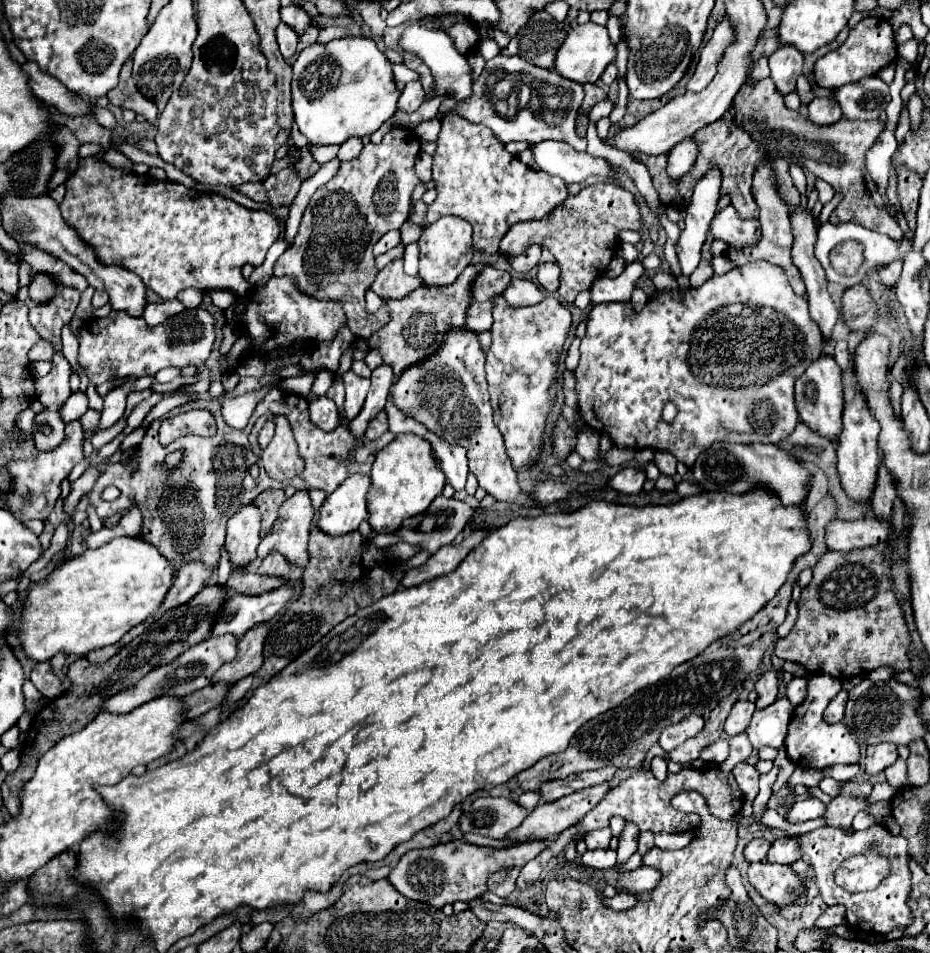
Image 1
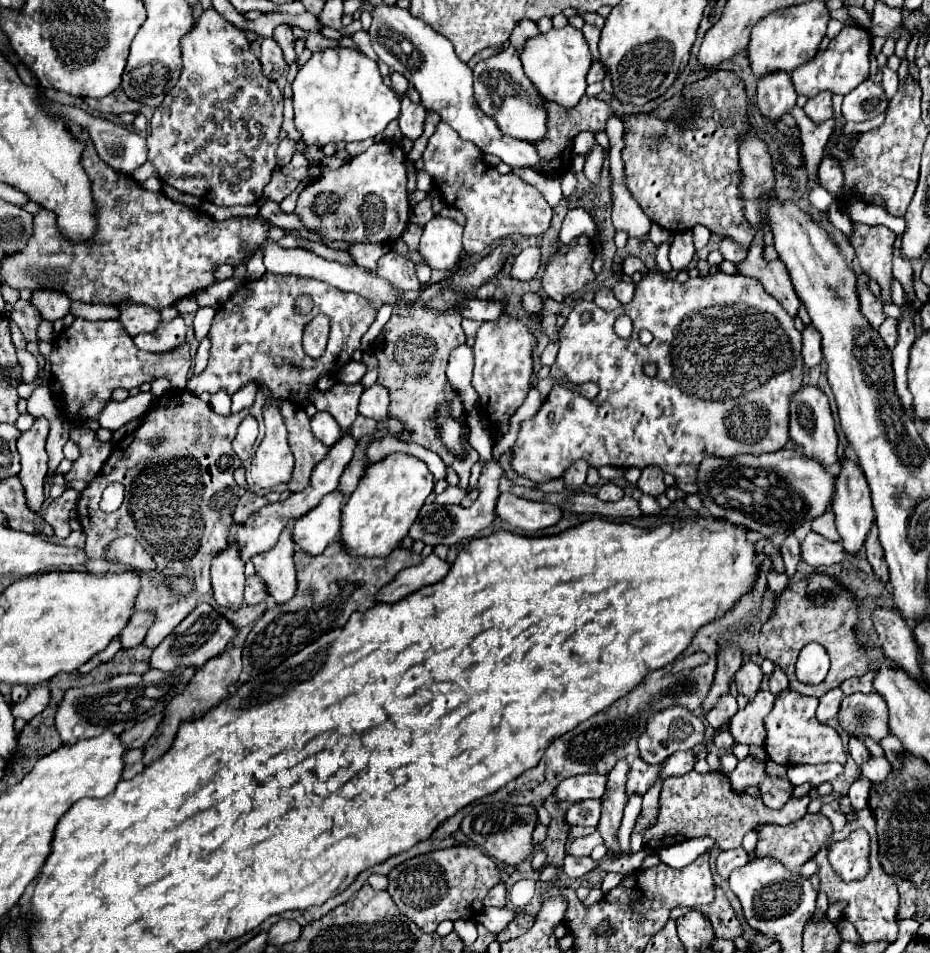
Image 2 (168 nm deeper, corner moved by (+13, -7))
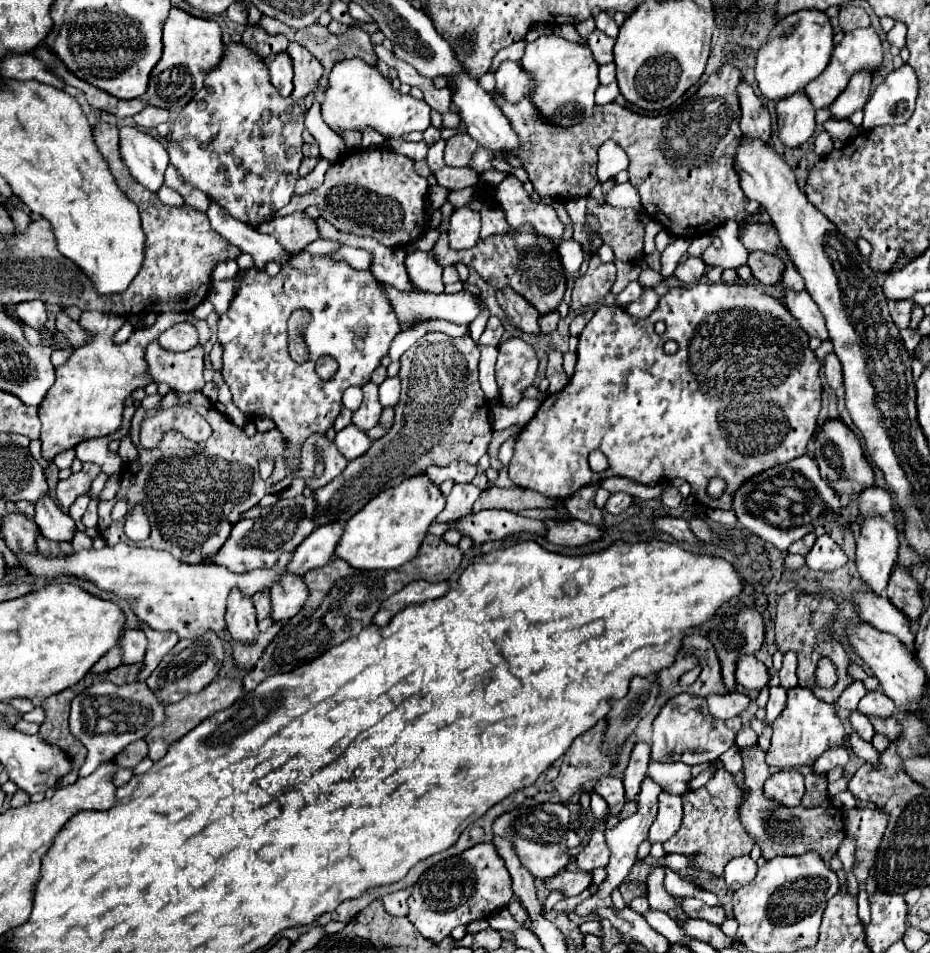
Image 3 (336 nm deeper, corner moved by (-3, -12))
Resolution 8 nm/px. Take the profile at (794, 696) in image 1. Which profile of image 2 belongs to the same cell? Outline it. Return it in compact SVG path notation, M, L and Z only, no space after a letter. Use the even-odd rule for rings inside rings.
M776 665L774 667L774 671L772 671L772 675L770 675L770 691L774 693L774 695L778 695L780 691L784 691L784 689L788 689L788 677L784 675L784 671Z

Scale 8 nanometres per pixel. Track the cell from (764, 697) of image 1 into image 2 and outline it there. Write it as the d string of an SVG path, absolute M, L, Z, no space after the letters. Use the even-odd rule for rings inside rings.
M752 661L742 663L742 667L734 675L734 683L736 683L738 693L742 693L748 699L752 699L756 695L756 691L760 689L760 683L762 683L760 667L756 663L752 663Z

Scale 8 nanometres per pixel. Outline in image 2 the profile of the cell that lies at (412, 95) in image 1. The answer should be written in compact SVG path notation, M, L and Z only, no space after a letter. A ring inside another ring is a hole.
M408 95L402 97L402 113L400 113L400 129L402 135L408 139L418 139L424 133L424 121L426 121L426 109L422 105L416 105L408 99Z

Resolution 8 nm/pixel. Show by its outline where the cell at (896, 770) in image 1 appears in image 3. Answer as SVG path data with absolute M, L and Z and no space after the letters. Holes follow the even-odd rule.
M852 732L852 734L848 736L848 742L850 742L852 752L854 752L856 756L864 758L864 760L866 760L868 764L872 764L872 766L880 766L880 754L876 752L876 748L874 748L870 742L860 740L860 736L858 736L856 732Z

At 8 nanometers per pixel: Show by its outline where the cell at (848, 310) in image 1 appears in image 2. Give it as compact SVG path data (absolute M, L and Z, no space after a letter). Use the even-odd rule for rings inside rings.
M860 287L860 303L862 303L864 317L872 323L872 327L880 327L886 319L884 309L882 309L882 301L876 295L872 295L866 287Z

